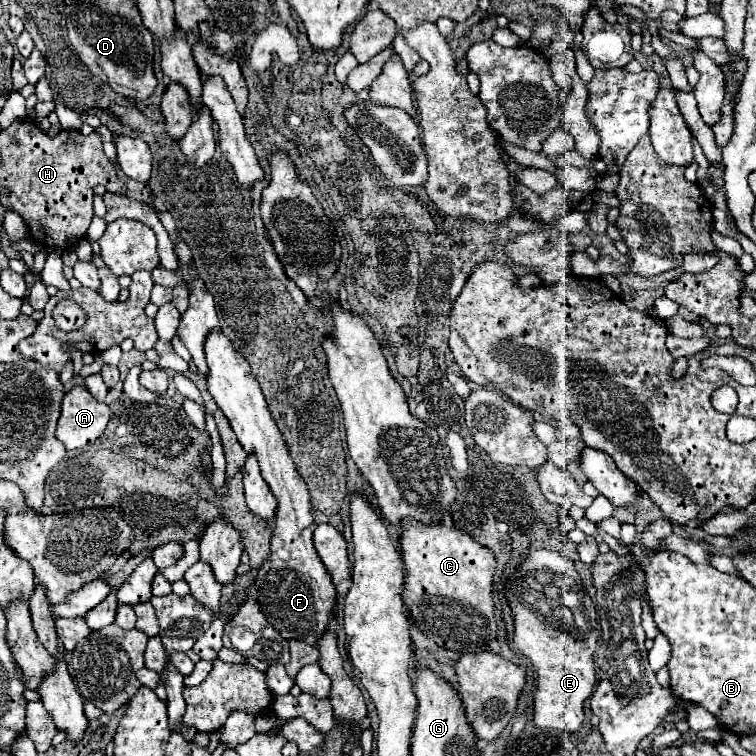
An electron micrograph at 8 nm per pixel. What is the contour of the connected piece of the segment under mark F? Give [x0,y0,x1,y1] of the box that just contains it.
[204,330,336,646]

